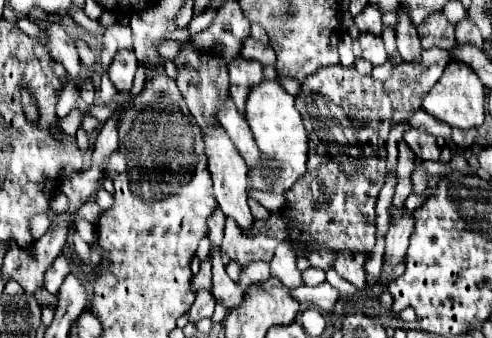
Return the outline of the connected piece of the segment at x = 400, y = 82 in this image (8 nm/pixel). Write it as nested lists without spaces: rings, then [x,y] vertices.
[[[428,48],[428,50],[422,50],[418,60],[414,62],[400,62],[394,70],[392,70],[392,76],[384,82],[384,92],[390,96],[390,102],[392,102],[392,126],[400,124],[400,122],[408,122],[416,110],[420,110],[422,106],[422,100],[426,96],[426,92],[440,80],[444,68],[454,62],[454,56],[450,50],[442,50],[442,48]]]

